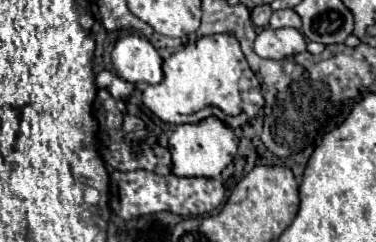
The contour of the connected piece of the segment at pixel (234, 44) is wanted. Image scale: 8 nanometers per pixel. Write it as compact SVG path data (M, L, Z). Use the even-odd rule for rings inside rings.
M217 33L197 39L175 51L163 63L163 81L143 91L143 105L161 121L175 125L179 115L191 115L207 107L217 107L227 117L239 117L239 123L251 123L263 109L261 85L249 69L235 35Z

